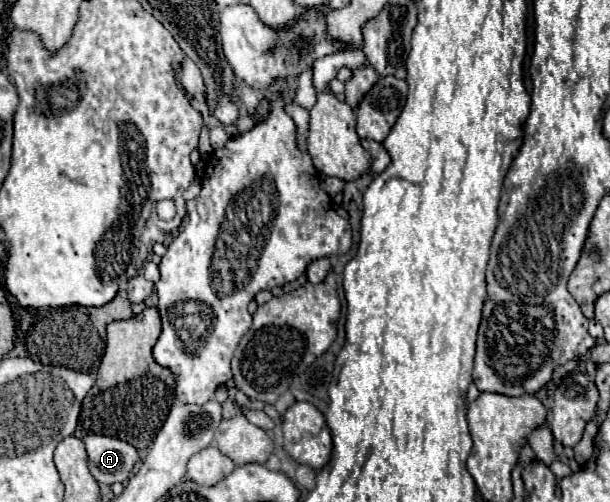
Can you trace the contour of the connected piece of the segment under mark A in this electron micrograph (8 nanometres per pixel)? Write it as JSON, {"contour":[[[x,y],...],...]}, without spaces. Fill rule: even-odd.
{"contour":[[[87,435],[83,439],[89,455],[89,471],[99,483],[113,485],[115,481],[127,481],[139,453],[127,441],[107,435]]]}

